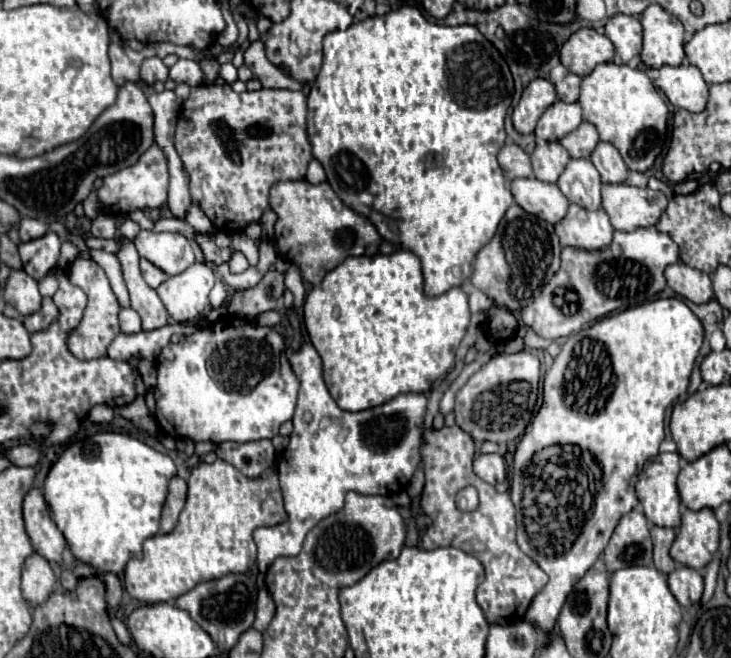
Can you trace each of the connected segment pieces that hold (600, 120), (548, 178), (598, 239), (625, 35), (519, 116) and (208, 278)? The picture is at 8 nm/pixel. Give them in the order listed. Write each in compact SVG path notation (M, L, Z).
M612 61L598 65L590 75L582 79L578 105L582 107L582 119L590 121L598 129L600 141L612 143L622 153L622 159L626 161L628 169L642 173L654 163L668 137L668 107L644 71L630 69L628 65L616 65Z
M540 141L530 155L530 161L532 171L540 181L556 183L570 161L570 155L558 141Z
M570 205L566 217L554 225L562 247L604 249L612 243L614 227L604 209L588 211L580 205Z
M614 15L608 19L604 35L614 43L614 49L624 63L642 51L642 25L636 17Z
M534 79L530 81L530 85L526 85L520 103L514 107L512 113L512 121L514 121L514 129L522 135L534 133L536 121L540 119L540 115L544 113L546 107L550 107L556 101L556 91L554 85L546 79Z
M196 261L184 273L168 277L158 289L170 317L178 323L196 321L208 303L208 293L216 283L216 271L208 261Z

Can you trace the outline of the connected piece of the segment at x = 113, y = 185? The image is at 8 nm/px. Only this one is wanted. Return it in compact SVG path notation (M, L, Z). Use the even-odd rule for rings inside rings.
M152 145L136 165L120 169L118 173L112 173L102 179L102 187L98 189L98 197L102 201L104 211L130 211L130 209L144 209L144 207L162 207L168 197L168 167L166 157L160 147Z

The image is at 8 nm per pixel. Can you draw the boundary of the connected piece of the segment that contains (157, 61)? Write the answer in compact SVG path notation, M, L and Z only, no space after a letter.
M160 57L144 59L144 63L140 67L140 79L148 85L152 85L154 81L166 81L168 79L168 67L162 63Z

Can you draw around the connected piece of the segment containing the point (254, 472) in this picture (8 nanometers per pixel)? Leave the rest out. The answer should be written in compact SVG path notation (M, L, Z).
M270 439L250 441L250 443L220 443L216 455L232 463L240 473L254 479L260 477L268 467L276 463L276 451Z

